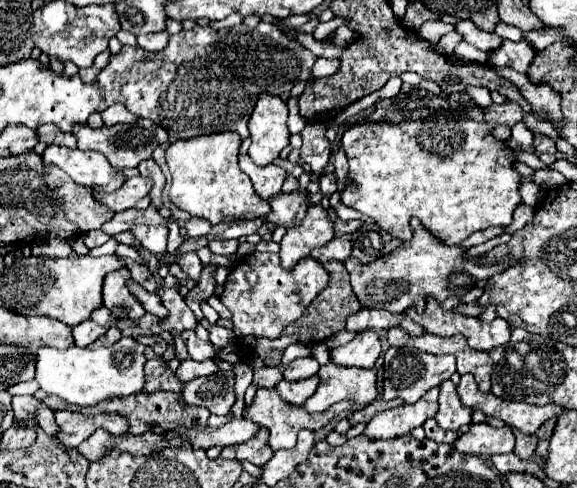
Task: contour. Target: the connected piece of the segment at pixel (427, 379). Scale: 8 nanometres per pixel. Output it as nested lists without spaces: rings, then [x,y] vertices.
[[[388,348],[384,354],[384,392],[382,398],[404,400],[404,404],[418,402],[430,388],[448,380],[456,372],[456,360],[452,356],[432,356],[412,348]]]

